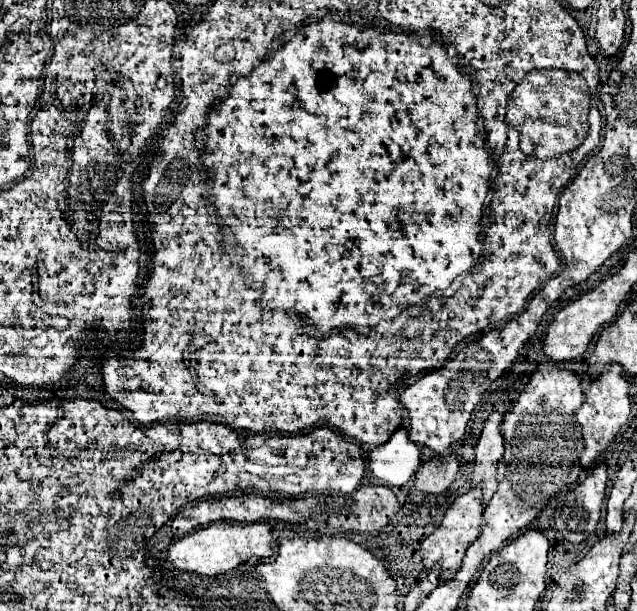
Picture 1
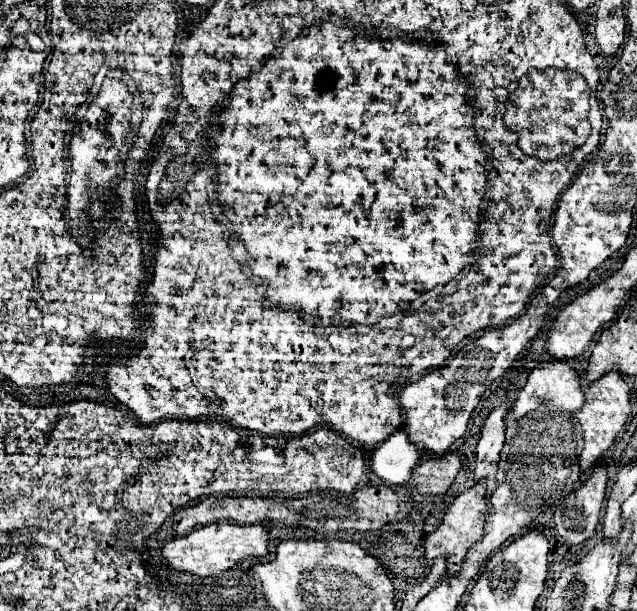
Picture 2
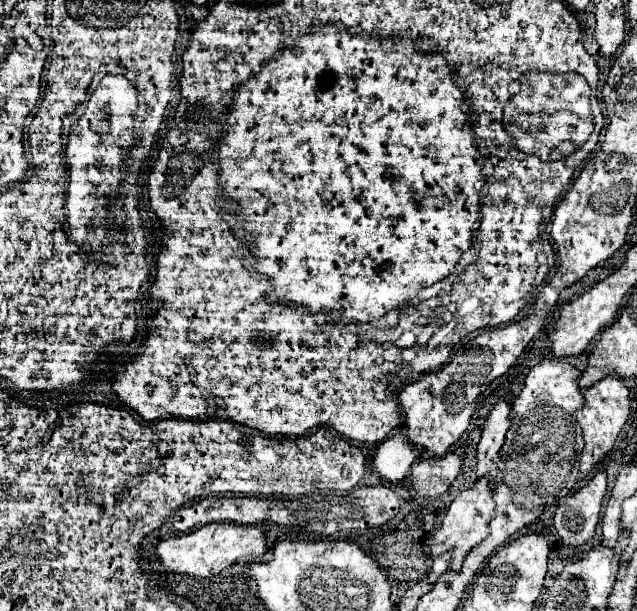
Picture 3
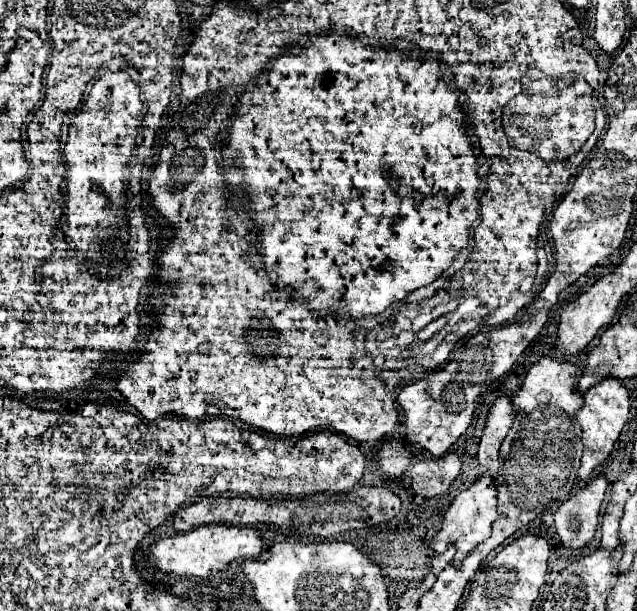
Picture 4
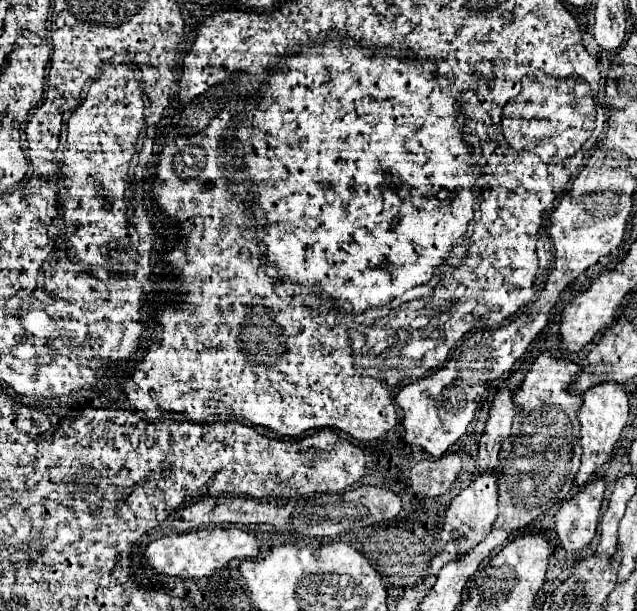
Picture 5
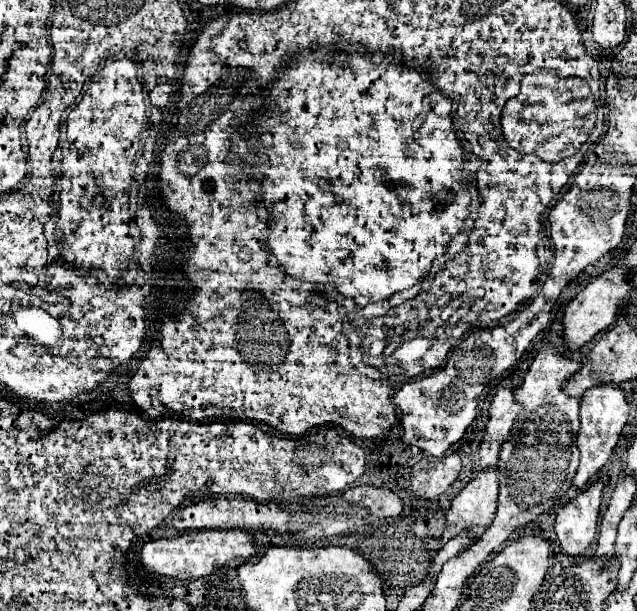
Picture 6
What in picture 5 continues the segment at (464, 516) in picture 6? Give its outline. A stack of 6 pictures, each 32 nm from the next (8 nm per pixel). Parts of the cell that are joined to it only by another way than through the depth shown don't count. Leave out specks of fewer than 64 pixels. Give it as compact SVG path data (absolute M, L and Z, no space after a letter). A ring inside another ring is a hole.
M484 472L480 474L468 488L464 488L450 504L448 512L446 512L446 518L444 518L444 530L440 534L440 542L438 542L438 548L442 550L442 546L448 542L448 540L456 540L462 536L460 540L460 550L458 554L464 554L468 552L470 548L474 548L478 542L482 542L492 526L492 522L496 520L498 516L498 506L496 506L496 500L498 500L498 478L496 478L496 472Z

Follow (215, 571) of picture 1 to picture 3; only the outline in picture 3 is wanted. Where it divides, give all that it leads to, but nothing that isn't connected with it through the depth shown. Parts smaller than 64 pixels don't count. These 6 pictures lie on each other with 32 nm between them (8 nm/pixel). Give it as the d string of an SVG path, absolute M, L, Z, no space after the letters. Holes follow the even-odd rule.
M208 524L186 536L186 540L164 540L156 546L160 564L176 574L190 574L206 578L222 572L240 558L258 558L266 552L266 538L260 528L236 524Z

